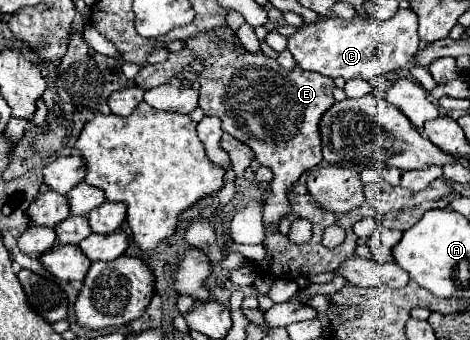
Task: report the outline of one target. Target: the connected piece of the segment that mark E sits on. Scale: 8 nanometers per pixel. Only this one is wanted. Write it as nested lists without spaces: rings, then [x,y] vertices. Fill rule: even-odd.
[[[232,29],[222,31],[222,43],[210,45],[210,39],[188,39],[186,49],[172,53],[164,63],[142,67],[136,75],[136,85],[142,89],[152,89],[168,83],[172,77],[181,78],[181,72],[198,59],[202,64],[200,81],[200,107],[206,115],[216,115],[222,119],[222,131],[230,133],[238,141],[246,143],[260,165],[274,173],[270,181],[270,195],[264,199],[264,227],[278,229],[282,219],[292,213],[288,193],[298,177],[316,167],[322,161],[322,145],[318,135],[318,119],[334,103],[332,91],[334,83],[316,71],[304,71],[300,67],[284,69],[276,59],[268,59],[262,53],[236,51],[232,47]],[[242,123],[262,123],[264,137],[256,139],[250,135]]]

